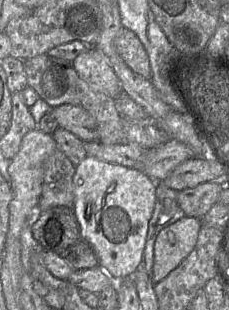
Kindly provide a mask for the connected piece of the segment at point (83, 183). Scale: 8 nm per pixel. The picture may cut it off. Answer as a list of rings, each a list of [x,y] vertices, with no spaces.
[[[86,156],[76,167],[73,186],[81,238],[95,251],[99,266],[114,280],[133,277],[143,261],[148,224],[155,206],[156,181],[142,169]]]

